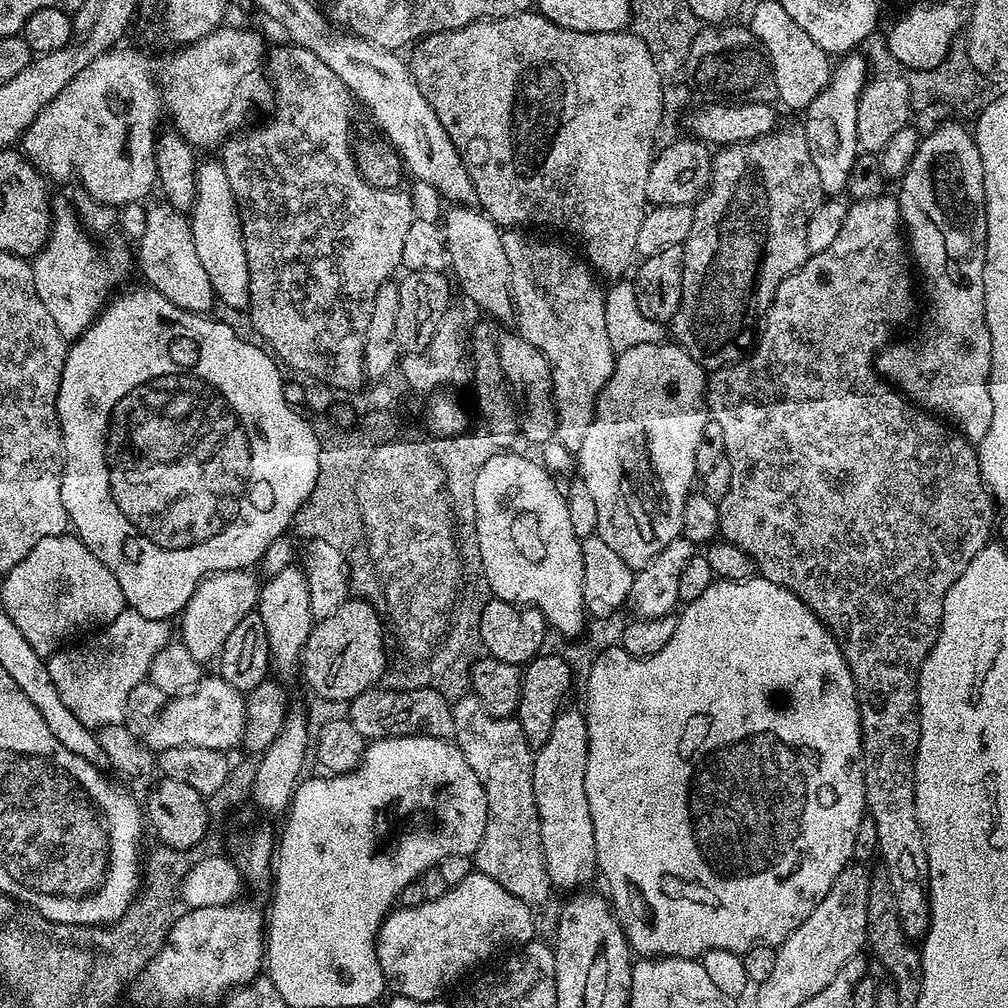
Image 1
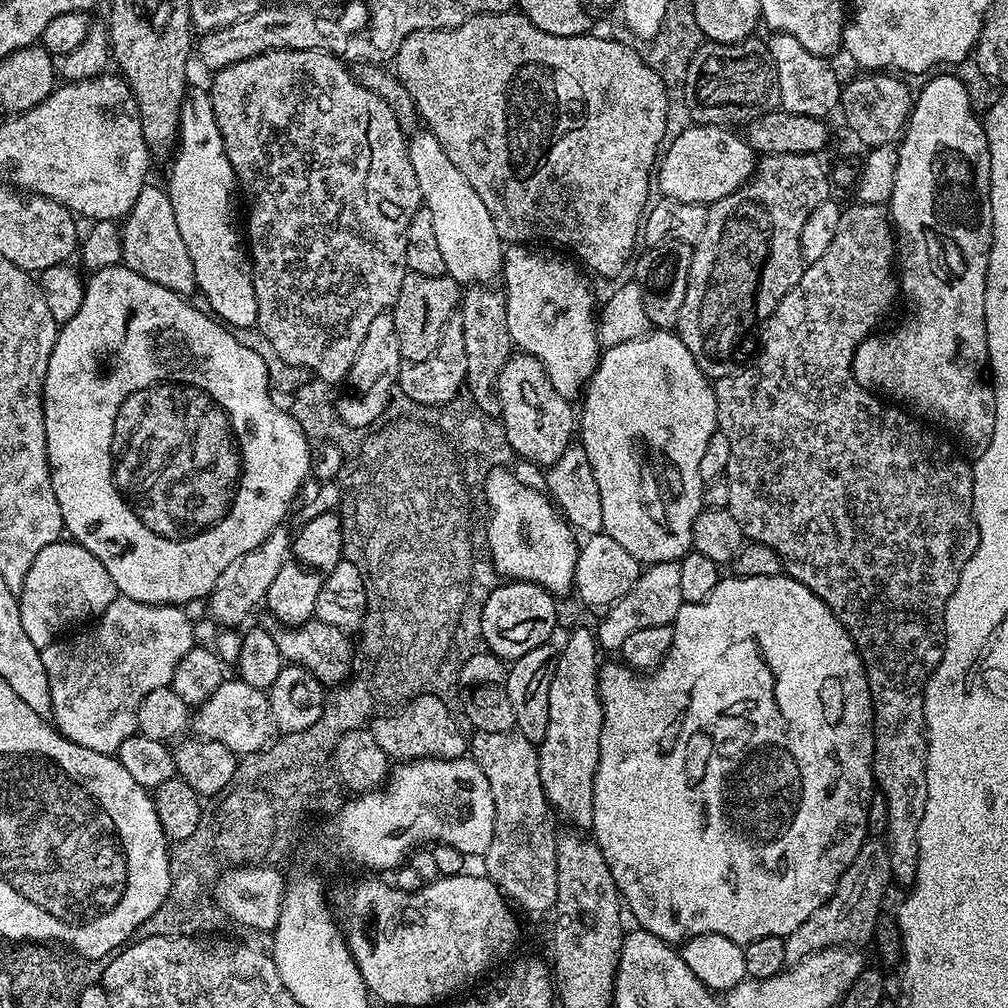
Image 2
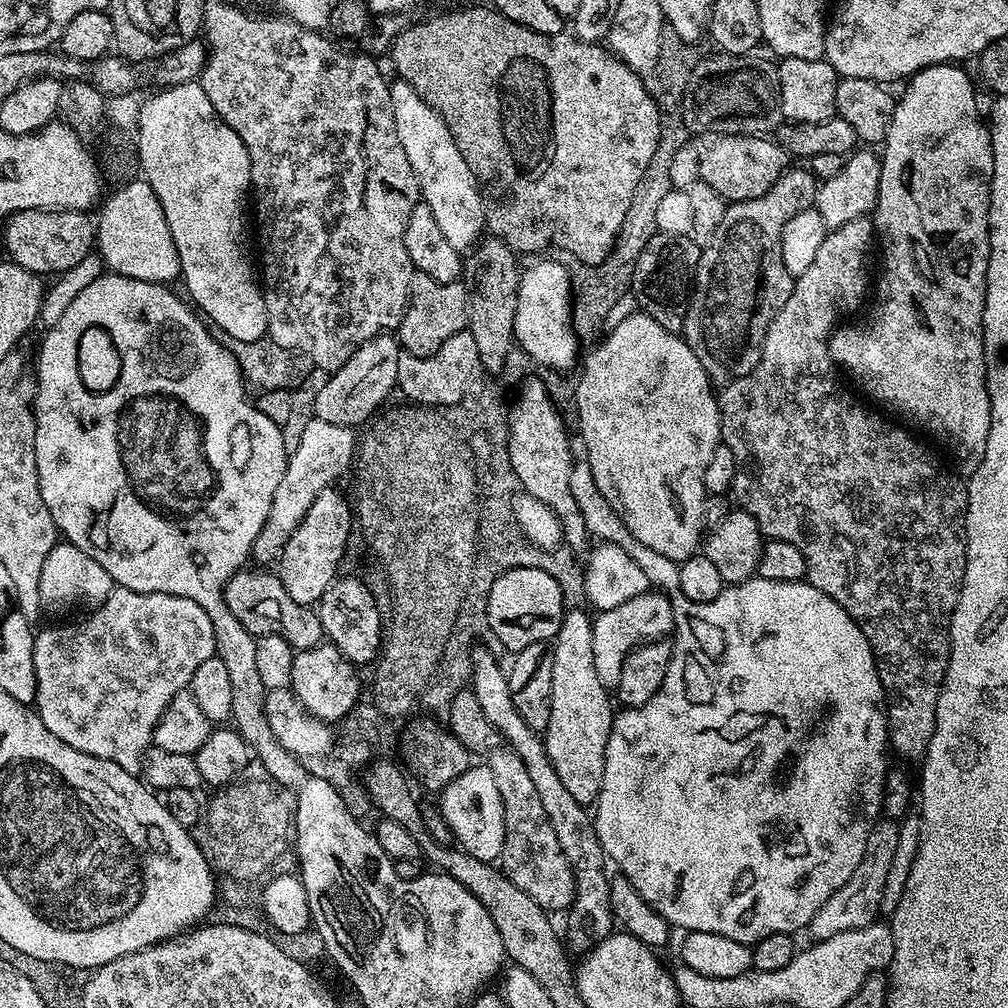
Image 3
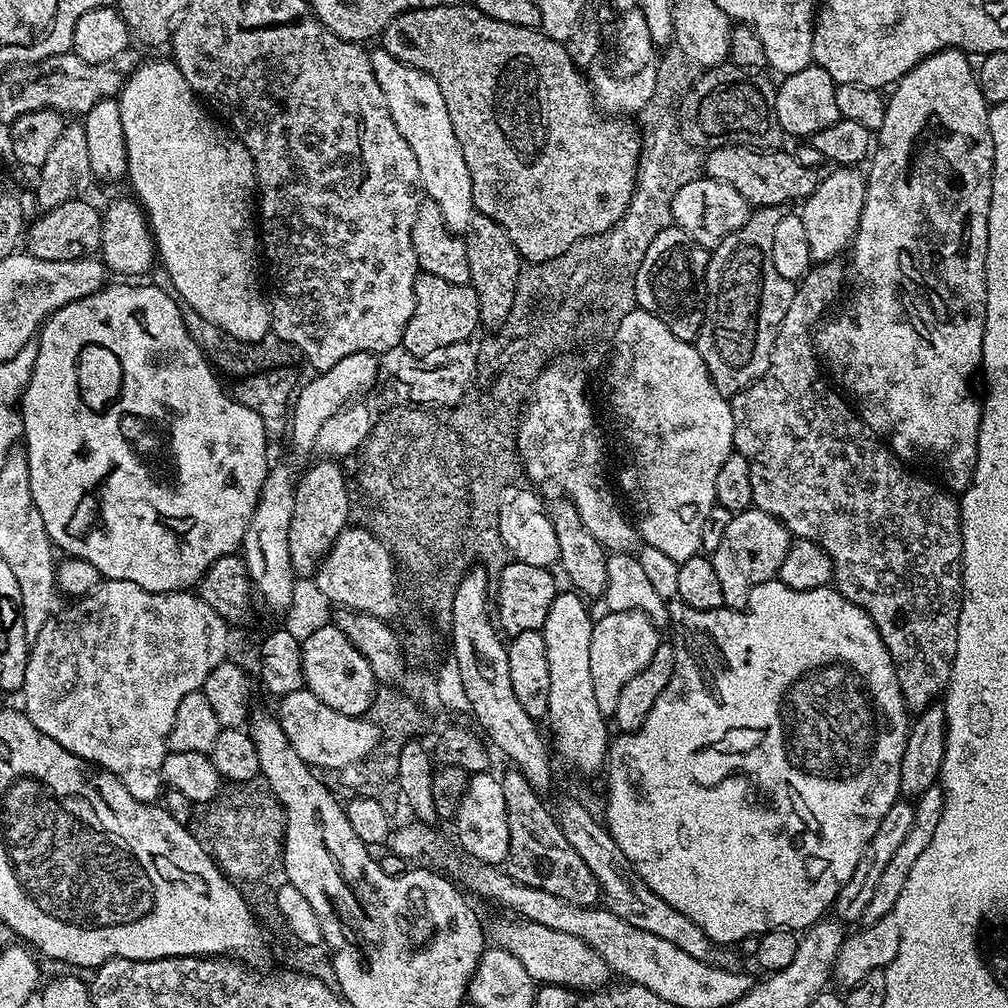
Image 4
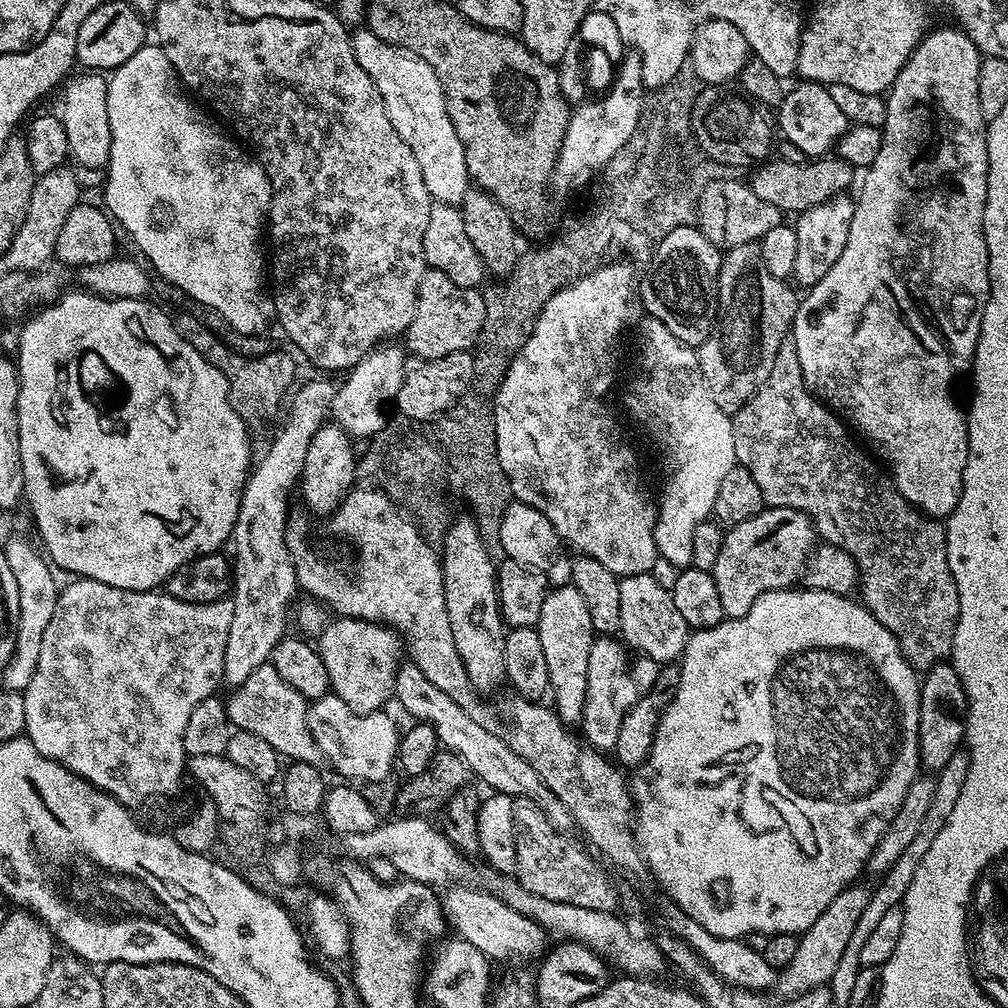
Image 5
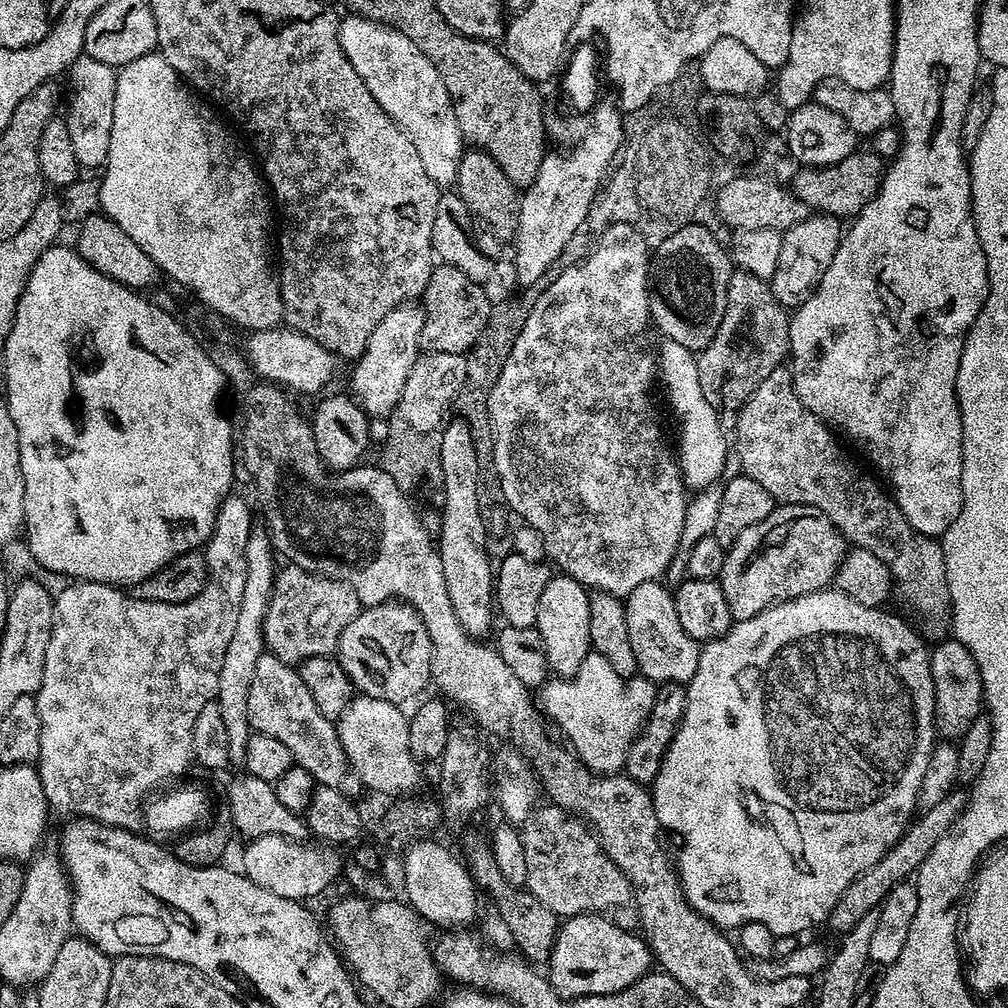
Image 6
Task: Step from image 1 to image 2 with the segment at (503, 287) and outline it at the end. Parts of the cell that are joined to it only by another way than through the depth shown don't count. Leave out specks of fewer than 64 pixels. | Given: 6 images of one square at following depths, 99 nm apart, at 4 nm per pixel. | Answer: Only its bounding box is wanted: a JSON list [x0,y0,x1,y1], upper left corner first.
[408,130,505,286]

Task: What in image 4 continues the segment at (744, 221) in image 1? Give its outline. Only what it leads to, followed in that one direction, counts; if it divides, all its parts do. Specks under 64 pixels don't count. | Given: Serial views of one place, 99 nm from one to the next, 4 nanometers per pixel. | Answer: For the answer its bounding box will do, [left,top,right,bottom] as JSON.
[694,207,797,398]

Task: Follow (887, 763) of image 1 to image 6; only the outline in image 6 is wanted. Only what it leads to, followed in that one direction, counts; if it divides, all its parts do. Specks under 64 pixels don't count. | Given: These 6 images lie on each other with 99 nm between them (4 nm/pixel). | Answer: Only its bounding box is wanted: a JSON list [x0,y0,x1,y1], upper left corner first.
[734,366,952,642]

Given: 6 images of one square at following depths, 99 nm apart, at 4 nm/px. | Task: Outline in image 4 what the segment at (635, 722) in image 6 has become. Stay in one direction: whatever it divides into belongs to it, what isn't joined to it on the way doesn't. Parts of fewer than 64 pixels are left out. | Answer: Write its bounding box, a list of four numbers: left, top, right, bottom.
[590,611,662,718]

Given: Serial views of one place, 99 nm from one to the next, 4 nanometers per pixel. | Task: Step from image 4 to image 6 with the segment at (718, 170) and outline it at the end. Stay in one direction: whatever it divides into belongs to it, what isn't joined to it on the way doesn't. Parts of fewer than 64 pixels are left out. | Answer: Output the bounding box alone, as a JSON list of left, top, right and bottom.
[790,150,885,218]

